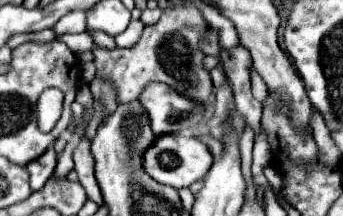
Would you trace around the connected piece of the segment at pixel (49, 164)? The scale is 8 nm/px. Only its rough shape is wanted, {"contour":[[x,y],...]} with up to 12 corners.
{"contour":[[50,147],[26,169],[32,191],[52,177],[56,151]]}

